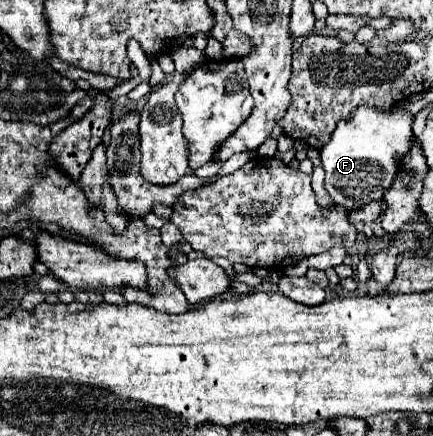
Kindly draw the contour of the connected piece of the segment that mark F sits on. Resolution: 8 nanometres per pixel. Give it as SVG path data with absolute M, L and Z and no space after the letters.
M357 107L349 119L339 121L331 141L321 149L325 189L333 203L355 209L383 199L397 173L397 159L411 147L411 135L411 115L405 109L377 111L373 107Z

